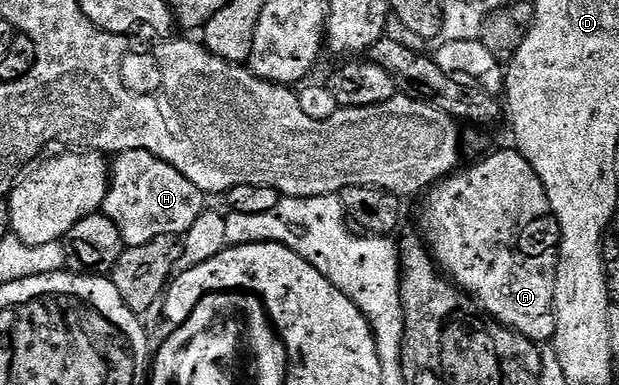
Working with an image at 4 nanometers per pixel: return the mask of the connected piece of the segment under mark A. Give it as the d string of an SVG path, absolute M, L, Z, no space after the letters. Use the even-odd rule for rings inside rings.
M510 149L499 150L481 159L476 166L468 170L460 169L430 187L429 193L422 199L423 219L419 222L423 229L421 238L436 267L464 295L471 297L472 294L480 302L478 305L491 313L488 315L494 321L516 330L530 342L547 344L555 336L559 225L537 172L518 149Z

